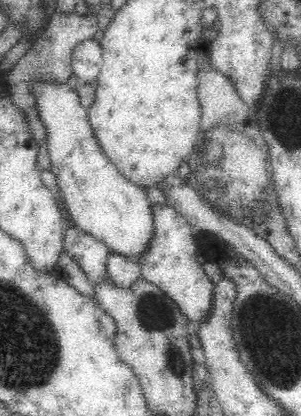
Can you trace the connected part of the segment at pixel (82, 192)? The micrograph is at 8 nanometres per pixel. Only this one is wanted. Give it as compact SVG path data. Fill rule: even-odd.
M44 83L38 85L33 93L39 100L37 103L42 122L48 129L48 143L45 151L51 162L49 170L56 179L60 194L64 196L64 206L72 216L72 224L104 242L110 253L141 260L149 249L155 229L153 205L149 202L147 193L138 185L130 183L108 161L108 157L102 154L102 148L98 145L88 123L87 109L80 104L78 93L74 89L66 83L59 85Z

